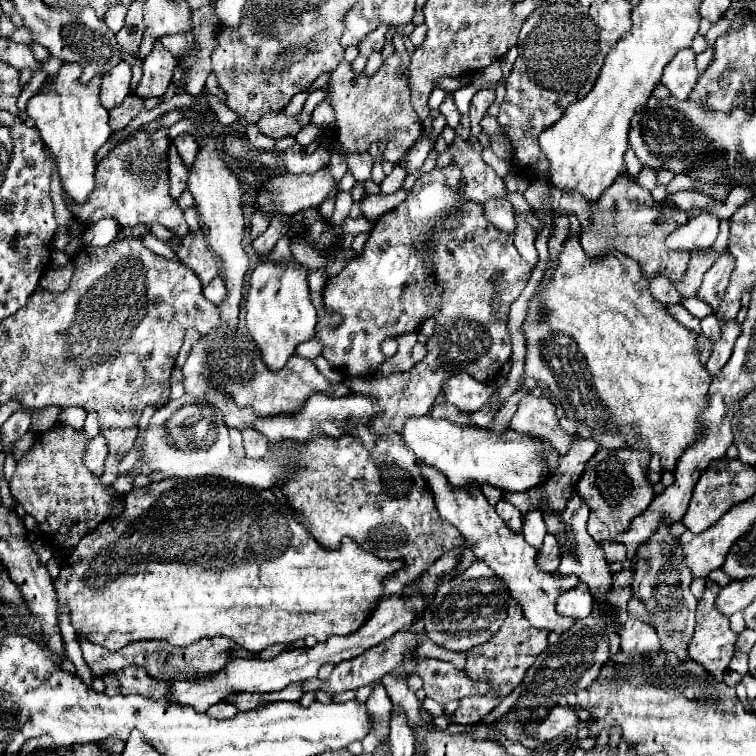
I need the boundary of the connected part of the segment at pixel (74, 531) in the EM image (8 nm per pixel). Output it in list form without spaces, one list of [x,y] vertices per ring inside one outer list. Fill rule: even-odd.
[[[54,425],[52,429],[38,433],[36,441],[32,445],[32,449],[16,463],[16,471],[12,475],[10,481],[10,491],[12,497],[24,507],[24,511],[28,515],[32,515],[38,523],[38,531],[42,535],[52,537],[52,543],[58,547],[76,547],[78,541],[92,531],[94,527],[98,527],[102,521],[110,519],[110,517],[120,517],[124,511],[124,503],[120,497],[112,495],[108,491],[106,485],[100,483],[100,477],[92,475],[86,465],[84,465],[84,453],[86,453],[86,445],[90,443],[90,437],[86,437],[84,431],[76,431],[72,427],[62,427],[62,425]]]

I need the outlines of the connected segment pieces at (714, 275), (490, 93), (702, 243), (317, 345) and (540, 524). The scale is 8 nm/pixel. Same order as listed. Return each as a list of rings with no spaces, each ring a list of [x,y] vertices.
[[[728,253],[720,255],[704,274],[700,289],[696,293],[698,299],[704,299],[704,301],[708,301],[708,305],[712,305],[714,313],[718,313],[718,307],[722,303],[722,297],[724,297],[724,291],[728,285],[726,281],[730,279],[732,267],[734,267],[732,257]]]
[[[488,85],[488,87],[482,87],[474,97],[472,97],[472,103],[470,103],[470,121],[472,121],[472,137],[480,137],[482,135],[482,127],[480,127],[480,121],[482,117],[486,115],[488,107],[494,103],[494,85]]]
[[[702,213],[694,219],[690,219],[686,225],[678,227],[672,235],[668,235],[666,245],[674,251],[686,249],[686,251],[696,251],[696,249],[708,249],[716,235],[718,235],[720,219],[712,213]]]
[[[310,339],[310,341],[302,343],[300,347],[296,347],[296,353],[306,359],[316,359],[320,355],[320,351],[322,351],[322,343],[316,339]]]
[[[530,509],[526,515],[524,515],[524,523],[522,523],[522,535],[524,539],[540,549],[542,547],[542,539],[546,535],[546,525],[544,525],[544,519],[542,519],[542,513],[538,509]]]

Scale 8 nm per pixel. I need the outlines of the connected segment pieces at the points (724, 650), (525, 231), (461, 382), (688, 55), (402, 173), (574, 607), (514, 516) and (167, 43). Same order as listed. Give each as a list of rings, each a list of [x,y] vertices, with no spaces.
[[[708,579],[706,581],[706,591],[704,591],[704,595],[698,601],[698,607],[696,607],[696,629],[694,629],[694,635],[688,643],[688,655],[690,655],[690,659],[702,663],[718,681],[722,681],[722,675],[728,669],[728,661],[734,653],[734,633],[730,631],[728,617],[720,615],[720,611],[714,607],[714,599],[716,599],[718,591],[720,591],[720,585],[712,583]]]
[[[516,215],[516,231],[514,231],[514,245],[518,253],[528,261],[530,267],[536,267],[538,263],[538,253],[534,249],[534,239],[536,239],[536,229],[520,215]]]
[[[468,373],[452,375],[452,379],[444,381],[442,391],[446,401],[456,405],[460,411],[478,411],[494,393],[490,383],[480,383]]]
[[[682,49],[674,55],[674,59],[664,67],[662,83],[670,89],[670,93],[684,101],[694,89],[700,73],[696,69],[696,53],[692,49]]]
[[[394,167],[394,171],[380,183],[380,193],[382,195],[388,195],[388,193],[394,193],[394,191],[398,191],[400,187],[402,187],[402,181],[406,179],[406,169],[402,169],[402,167]]]
[[[580,585],[570,591],[564,591],[556,601],[556,611],[562,617],[570,617],[570,619],[582,619],[582,617],[590,615],[592,595],[590,595],[588,587]]]
[[[500,499],[500,501],[496,503],[496,513],[504,519],[504,523],[506,523],[512,531],[516,531],[516,533],[518,533],[518,519],[520,519],[520,511],[518,511],[514,505],[510,505],[508,501]]]
[[[178,33],[178,35],[166,35],[162,37],[162,45],[172,53],[172,55],[182,55],[190,47],[194,47],[194,35],[188,33]]]

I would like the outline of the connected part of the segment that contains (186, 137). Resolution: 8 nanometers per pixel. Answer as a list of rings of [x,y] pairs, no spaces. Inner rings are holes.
[[[182,133],[182,135],[178,135],[178,137],[174,139],[174,145],[176,145],[176,149],[178,149],[184,165],[190,167],[192,161],[194,161],[194,155],[196,155],[196,151],[198,151],[196,139],[194,139],[190,133]]]

